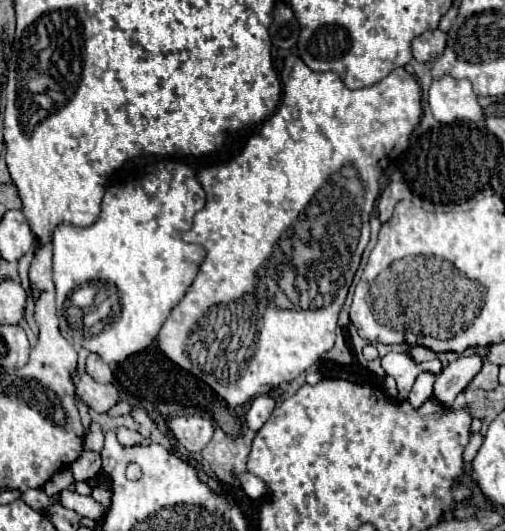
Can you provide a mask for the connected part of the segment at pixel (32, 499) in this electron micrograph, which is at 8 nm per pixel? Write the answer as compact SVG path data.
M28 489L22 493L22 499L34 509L34 511L44 511L46 507L50 507L52 499L42 491L42 489Z

